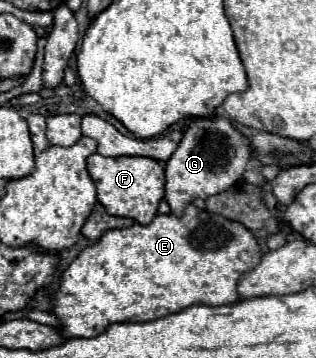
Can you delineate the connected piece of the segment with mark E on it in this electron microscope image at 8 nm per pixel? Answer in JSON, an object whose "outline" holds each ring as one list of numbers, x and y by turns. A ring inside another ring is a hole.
{"outline":[[190,203,186,209,184,209,184,215,182,217,176,217,176,215,156,215,154,221,150,225,132,225,132,227,126,227,126,229,112,229,112,231,106,231,106,235,102,235,102,239,98,239,92,247,86,247,74,261,72,265,64,271,62,275,62,283,60,283,60,291,56,293,54,297,54,315,60,319,62,323,62,329,60,333,66,335,66,337,98,337,102,335,110,325,114,323,138,323,138,321,154,321,154,319,160,319,160,317,166,317,166,315,172,315,172,313,180,313,184,309,188,309,190,305,196,305,196,303,204,303,204,301,210,301,210,305,226,305,226,303,236,303,240,301,240,295,238,295,238,279,248,273,250,269,254,269,262,259,262,251,260,251,260,245,256,241,256,237,252,235,250,229,246,229,242,223,238,221,230,221,222,215,216,215,216,213,208,213,208,211,200,211,194,203]]}

